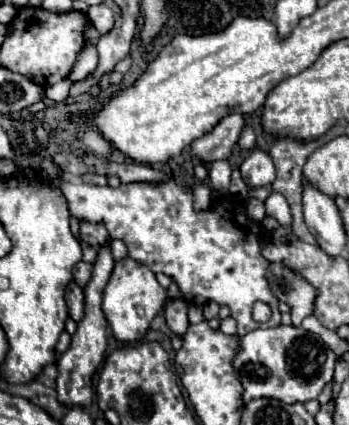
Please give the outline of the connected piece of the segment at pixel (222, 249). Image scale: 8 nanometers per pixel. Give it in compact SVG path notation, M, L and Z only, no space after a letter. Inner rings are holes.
M176 174L164 184L120 184L118 188L72 184L60 176L54 176L52 184L66 196L72 216L104 224L112 240L126 244L128 258L148 266L152 272L172 276L188 304L202 306L214 300L228 306L230 316L238 322L238 336L258 326L272 328L280 324L278 300L264 278L268 260L260 254L262 230L258 222L248 220L242 206L220 200L220 204L212 204L204 212L194 212L192 186L184 174ZM258 300L270 306L270 322L254 322L252 304Z

